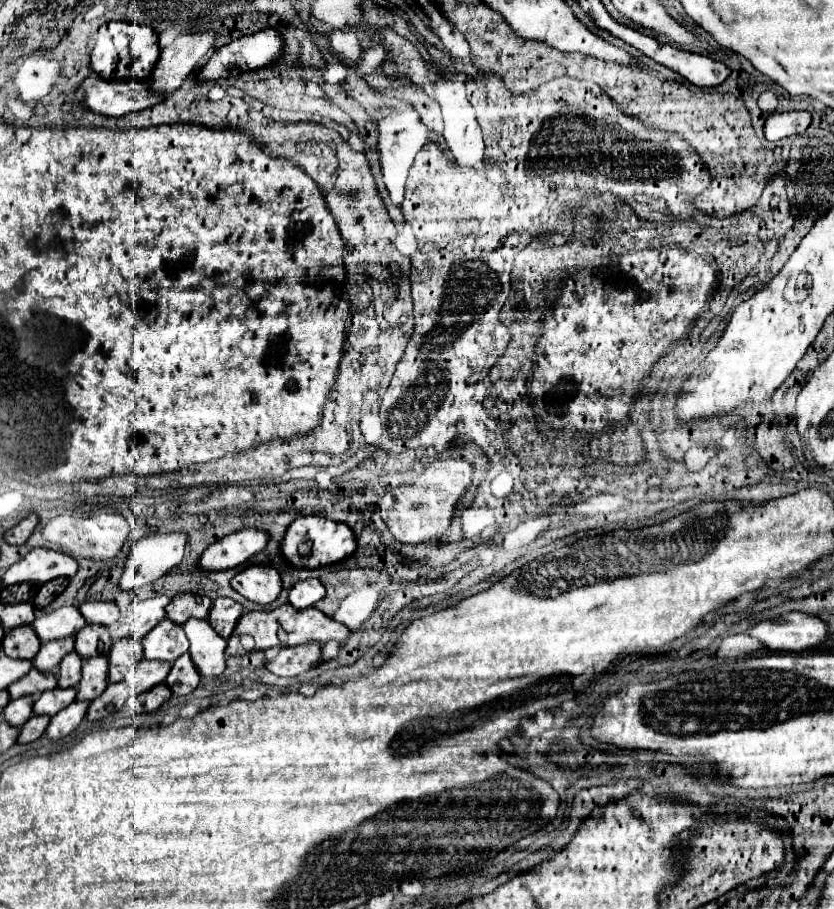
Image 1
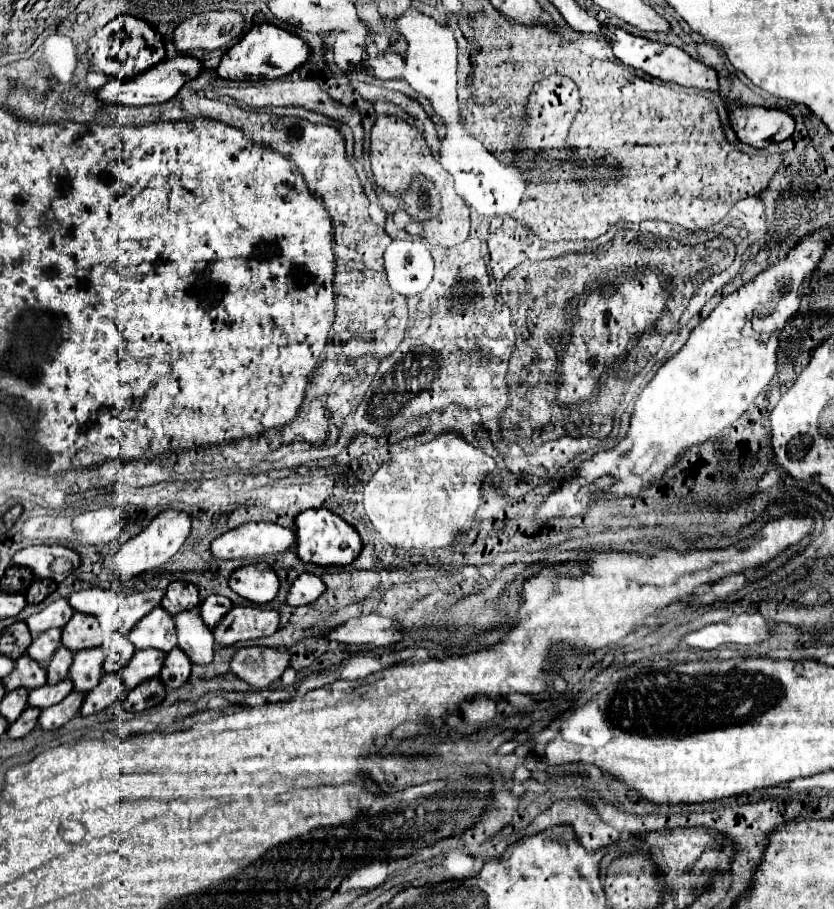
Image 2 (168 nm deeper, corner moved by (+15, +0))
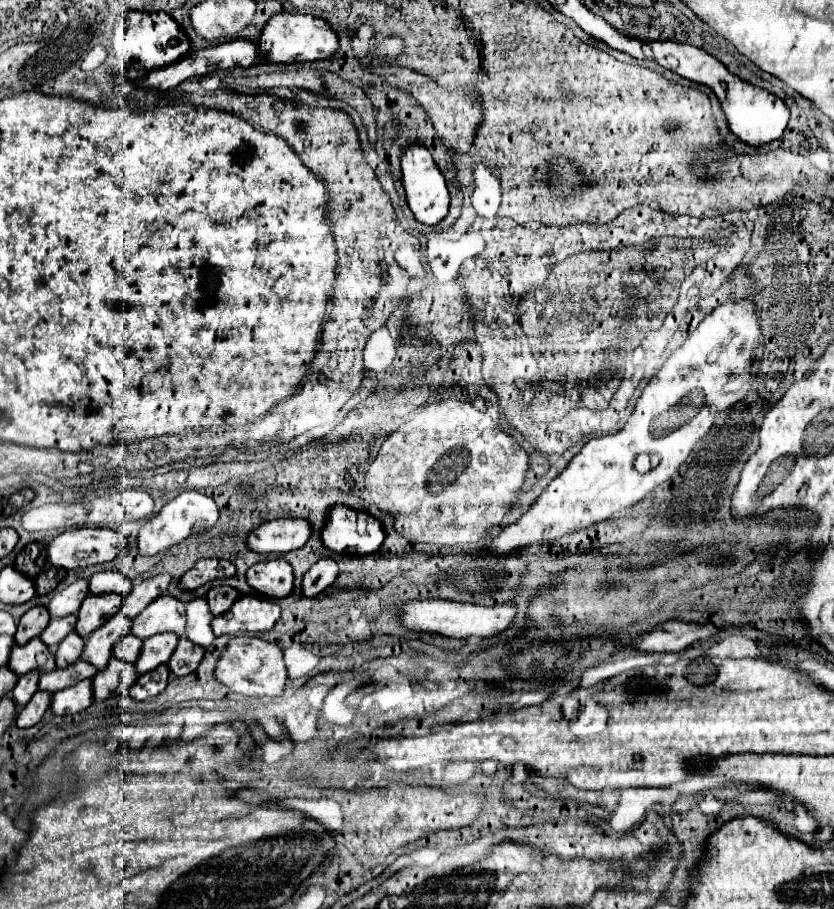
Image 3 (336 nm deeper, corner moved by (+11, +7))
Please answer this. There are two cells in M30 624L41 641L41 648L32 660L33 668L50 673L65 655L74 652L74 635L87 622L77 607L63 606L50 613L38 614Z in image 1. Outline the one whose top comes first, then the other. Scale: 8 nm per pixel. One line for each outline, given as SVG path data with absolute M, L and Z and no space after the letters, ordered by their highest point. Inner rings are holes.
M63 606L50 613L38 614L30 624L40 641L47 643L47 641L74 637L87 625L87 622L77 607Z
M74 637L56 639L55 641L41 642L41 648L33 658L33 668L43 673L50 673L61 664L65 655L74 652Z

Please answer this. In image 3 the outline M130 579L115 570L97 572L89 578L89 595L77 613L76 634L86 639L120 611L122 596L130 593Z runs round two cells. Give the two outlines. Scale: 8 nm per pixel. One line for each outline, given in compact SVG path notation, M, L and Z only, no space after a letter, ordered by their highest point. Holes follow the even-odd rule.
M115 570L97 572L89 578L89 595L117 594L126 596L130 593L130 579Z
M117 594L88 595L82 601L75 624L76 634L86 639L120 611L122 597Z

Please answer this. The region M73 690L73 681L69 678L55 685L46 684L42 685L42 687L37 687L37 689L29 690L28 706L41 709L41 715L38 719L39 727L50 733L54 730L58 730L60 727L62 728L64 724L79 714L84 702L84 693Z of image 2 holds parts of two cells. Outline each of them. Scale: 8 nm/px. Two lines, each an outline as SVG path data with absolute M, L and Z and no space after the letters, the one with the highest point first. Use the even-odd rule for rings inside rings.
M69 678L55 685L42 685L42 687L37 687L37 689L29 690L28 706L41 710L47 709L51 705L60 703L72 690L74 690L73 681Z
M72 690L60 703L41 710L38 719L39 727L48 733L62 728L64 724L79 714L83 702L84 693Z

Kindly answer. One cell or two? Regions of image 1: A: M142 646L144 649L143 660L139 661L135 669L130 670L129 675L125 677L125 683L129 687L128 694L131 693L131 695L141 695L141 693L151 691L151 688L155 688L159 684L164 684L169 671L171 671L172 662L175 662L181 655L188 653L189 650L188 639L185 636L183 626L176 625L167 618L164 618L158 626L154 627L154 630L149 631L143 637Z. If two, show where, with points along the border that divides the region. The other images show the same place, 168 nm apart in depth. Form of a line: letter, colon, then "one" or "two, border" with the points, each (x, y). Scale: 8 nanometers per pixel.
A: two, border (144, 658), (158, 660), (171, 662)

